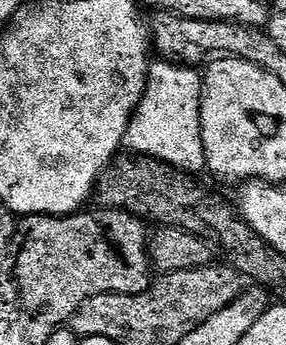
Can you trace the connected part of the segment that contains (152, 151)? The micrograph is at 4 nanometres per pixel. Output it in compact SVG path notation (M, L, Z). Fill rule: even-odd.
M155 59L148 64L147 67L147 86L143 92L143 98L139 101L139 105L135 108L135 114L131 117L131 122L127 128L127 139L125 142L126 148L132 154L142 155L145 157L152 157L158 161L164 161L166 165L172 165L177 167L182 173L189 173L192 175L199 175L199 172L204 172L207 169L207 160L205 159L205 147L203 146L203 139L201 133L201 99L203 98L203 77L200 76L194 68L188 67L182 63L176 63L174 61L165 61L162 59Z

